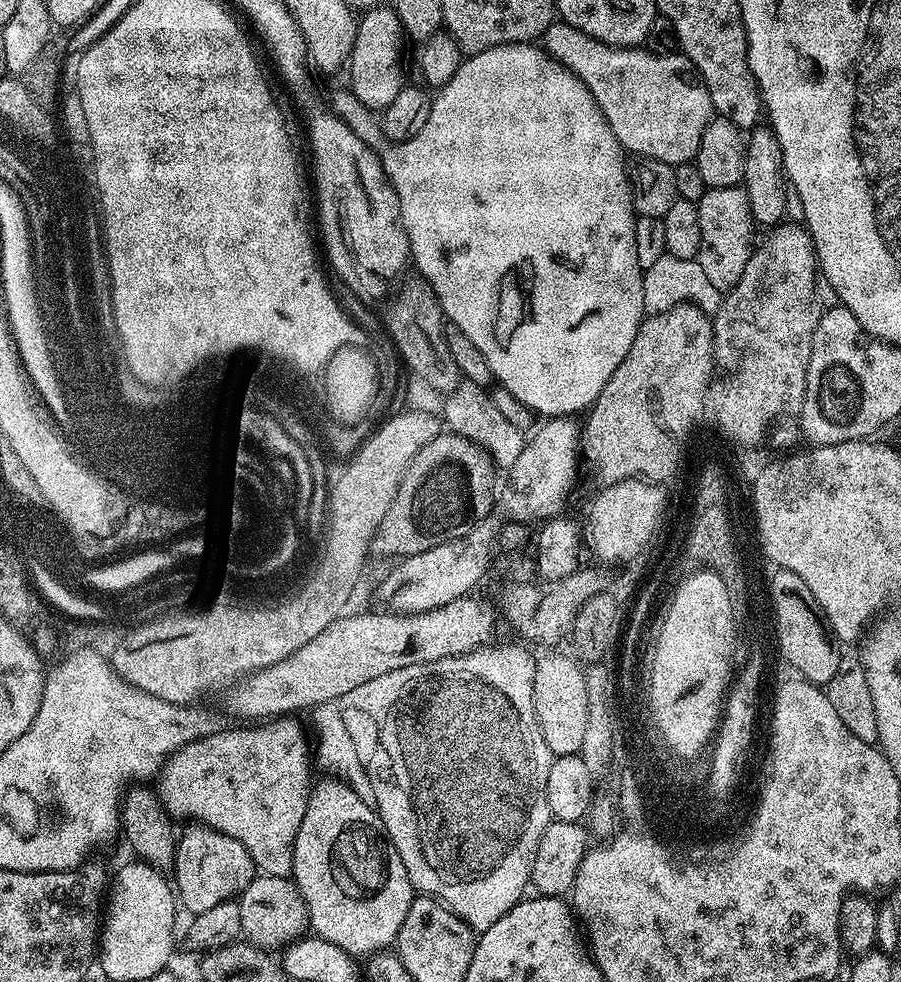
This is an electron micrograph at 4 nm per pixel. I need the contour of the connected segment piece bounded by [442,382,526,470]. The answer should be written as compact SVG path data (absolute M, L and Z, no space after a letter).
M462 382L445 400L448 401L444 404L442 420L449 433L477 444L482 451L487 452L497 469L507 470L514 466L514 462L518 462L518 456L526 447L525 433L519 432L510 418L505 418L498 411L498 406L490 402L487 391L481 385Z

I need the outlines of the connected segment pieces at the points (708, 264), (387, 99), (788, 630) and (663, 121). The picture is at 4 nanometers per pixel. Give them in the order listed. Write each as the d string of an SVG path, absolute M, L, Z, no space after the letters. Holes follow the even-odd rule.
M740 185L710 188L697 204L698 226L702 230L699 262L706 278L714 282L721 290L732 288L742 278L742 270L746 270L746 262L750 262L754 241L752 228L754 221L750 210L750 198Z
M377 6L367 9L359 17L354 46L348 56L346 73L348 72L348 80L352 83L349 84L350 91L366 107L373 110L388 108L390 102L394 102L394 98L398 98L398 94L406 86L404 44L406 45L404 27L395 8Z
M776 568L767 585L772 600L773 618L776 620L775 647L784 655L783 663L793 673L800 673L809 684L826 686L838 670L841 653L830 635L830 629L820 611L814 594L806 587L806 582L785 568ZM833 644L833 645L832 645ZM780 647L780 648L779 648Z
M554 22L546 29L542 37L542 47L566 70L573 72L577 78L594 94L594 102L602 110L614 138L618 138L621 148L633 157L649 156L670 165L693 163L698 154L698 142L702 142L702 130L711 122L714 109L710 94L704 85L696 67L683 54L659 56L643 47L615 48L609 44L590 38L582 30L563 22Z

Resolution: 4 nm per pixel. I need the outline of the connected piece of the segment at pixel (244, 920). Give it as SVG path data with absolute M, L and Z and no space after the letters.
M253 875L238 897L241 908L241 930L251 943L265 950L278 950L309 931L306 902L295 883L287 876Z

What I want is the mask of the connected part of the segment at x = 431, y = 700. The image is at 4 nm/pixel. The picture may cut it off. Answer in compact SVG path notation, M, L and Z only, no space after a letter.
M485 646L465 656L406 666L402 670L382 674L382 678L362 682L362 686L350 690L350 694L342 694L330 702L319 704L311 713L312 720L316 723L315 763L317 760L328 771L325 773L335 774L376 809L380 821L384 823L384 831L398 850L398 858L402 858L402 866L406 866L406 874L413 889L417 893L439 900L459 920L467 922L476 934L490 930L490 926L494 926L494 922L498 922L502 914L506 914L514 905L525 899L527 892L524 891L529 891L530 888L532 863L538 850L538 842L546 826L553 821L550 806L546 802L546 778L550 778L550 766L554 757L550 746L546 746L542 738L542 730L534 710L536 661L532 654L519 652L516 648L496 647Z

